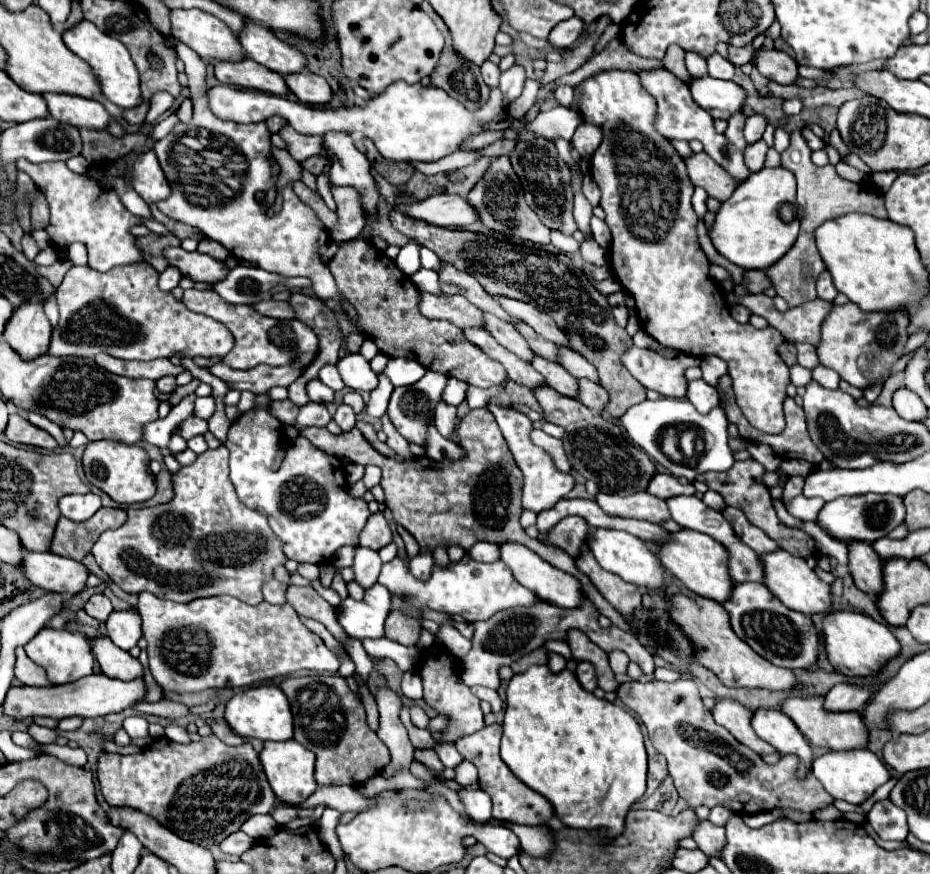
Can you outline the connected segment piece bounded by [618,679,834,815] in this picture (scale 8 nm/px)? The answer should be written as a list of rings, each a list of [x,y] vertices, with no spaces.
[[[628,681],[620,685],[618,697],[646,725],[652,745],[668,761],[668,771],[678,795],[686,803],[692,803],[692,809],[698,805],[724,805],[734,813],[754,815],[786,807],[814,813],[834,801],[814,775],[804,781],[796,779],[796,757],[782,757],[776,765],[768,765],[758,753],[740,745],[728,729],[716,725],[712,713],[702,705],[698,685],[694,681]]]

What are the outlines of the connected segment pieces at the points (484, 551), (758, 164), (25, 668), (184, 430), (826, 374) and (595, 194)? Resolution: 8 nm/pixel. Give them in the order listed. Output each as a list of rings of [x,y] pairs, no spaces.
[[[476,543],[472,549],[468,549],[468,557],[474,561],[496,561],[500,559],[500,547],[494,543]]]
[[[762,139],[744,149],[744,159],[746,159],[746,165],[750,171],[760,171],[764,167],[766,151],[768,151],[768,145]]]
[[[22,647],[16,649],[16,665],[14,665],[14,677],[22,685],[34,685],[34,687],[46,687],[50,685],[46,679],[46,673],[40,665],[36,665]]]
[[[192,415],[186,421],[182,421],[174,433],[182,435],[184,439],[192,439],[192,437],[196,437],[200,433],[206,433],[206,431],[208,431],[208,423],[204,419],[200,419],[200,417]]]
[[[818,365],[818,367],[812,369],[812,379],[818,381],[826,389],[838,389],[838,383],[840,383],[838,373],[828,369],[828,367],[824,367],[824,365]]]
[[[586,175],[586,177],[584,177],[582,193],[584,193],[584,197],[590,201],[590,205],[592,205],[592,207],[596,207],[596,205],[600,203],[600,189],[598,189],[598,185],[594,183],[594,179],[592,179],[590,175]]]

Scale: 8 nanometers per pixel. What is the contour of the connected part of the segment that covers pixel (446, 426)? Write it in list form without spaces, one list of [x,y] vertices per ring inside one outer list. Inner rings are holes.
[[[440,401],[440,405],[436,407],[436,427],[440,429],[440,433],[444,433],[444,437],[450,437],[454,433],[454,421],[456,421],[456,407],[446,405],[444,401]]]

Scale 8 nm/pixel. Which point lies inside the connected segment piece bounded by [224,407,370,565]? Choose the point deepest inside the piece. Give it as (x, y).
(305, 499)

